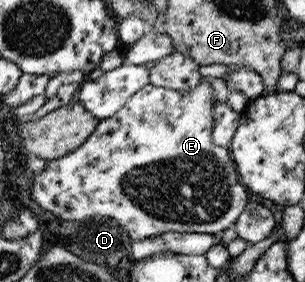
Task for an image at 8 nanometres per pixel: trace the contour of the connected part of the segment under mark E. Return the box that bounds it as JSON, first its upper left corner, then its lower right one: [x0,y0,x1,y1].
[32,78,248,242]

